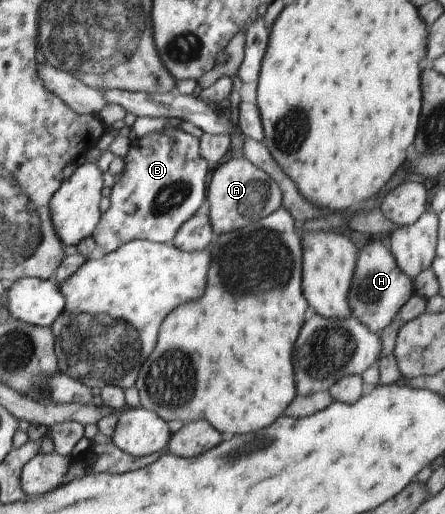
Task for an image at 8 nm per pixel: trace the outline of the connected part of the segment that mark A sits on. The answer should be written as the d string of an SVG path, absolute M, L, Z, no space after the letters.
M233 157L226 163L217 165L210 174L212 179L208 185L206 201L214 235L238 231L250 225L254 219L262 219L266 215L273 214L282 206L282 191L278 183L244 157Z

